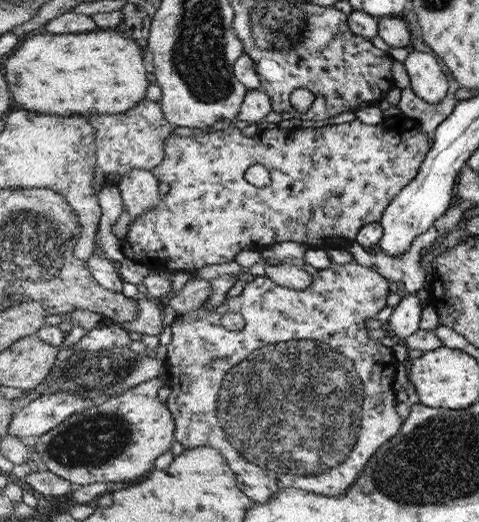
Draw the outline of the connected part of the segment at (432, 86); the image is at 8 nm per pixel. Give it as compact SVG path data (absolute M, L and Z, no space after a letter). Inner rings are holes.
M409 52L404 61L411 80L410 88L427 103L439 103L447 95L447 77L435 56L428 52Z

